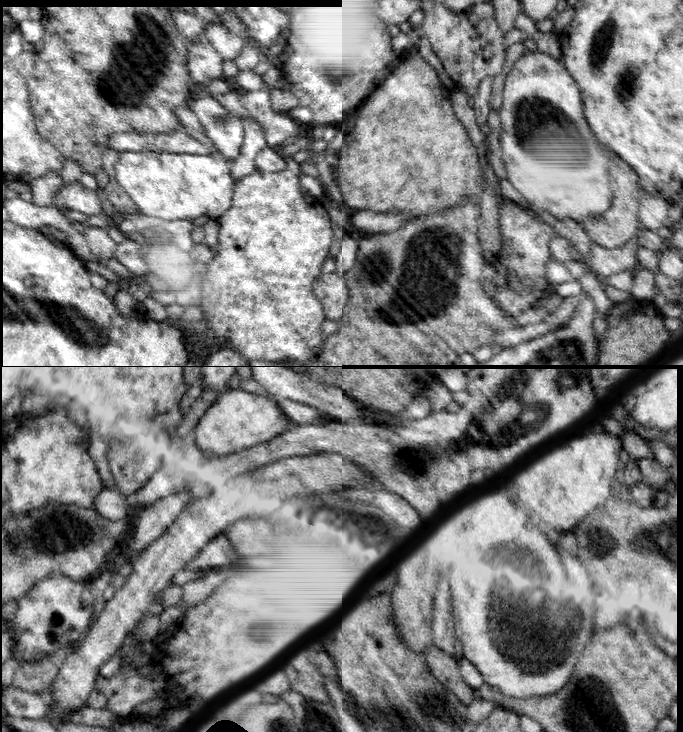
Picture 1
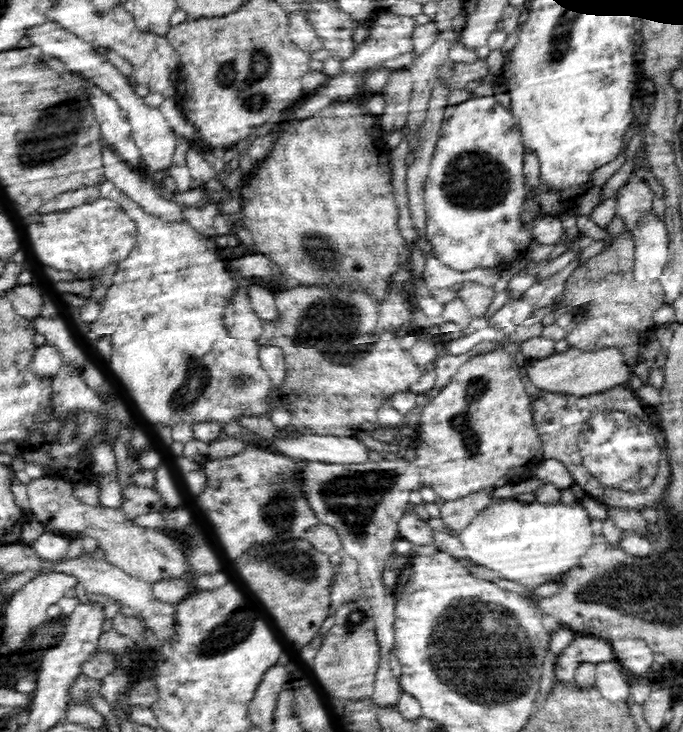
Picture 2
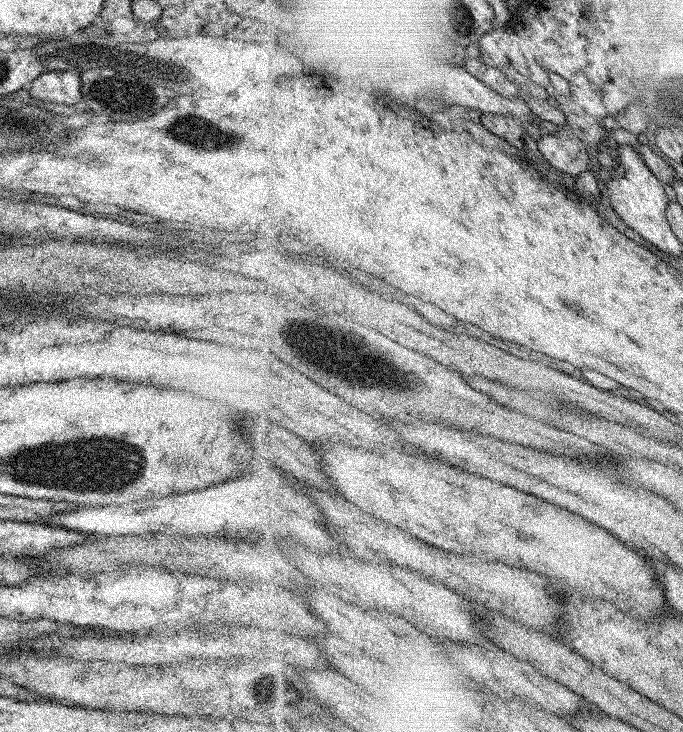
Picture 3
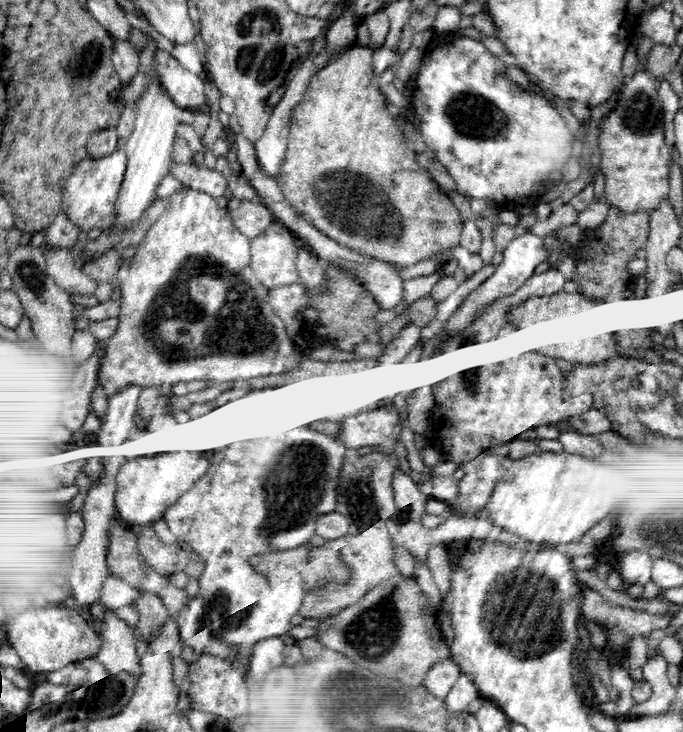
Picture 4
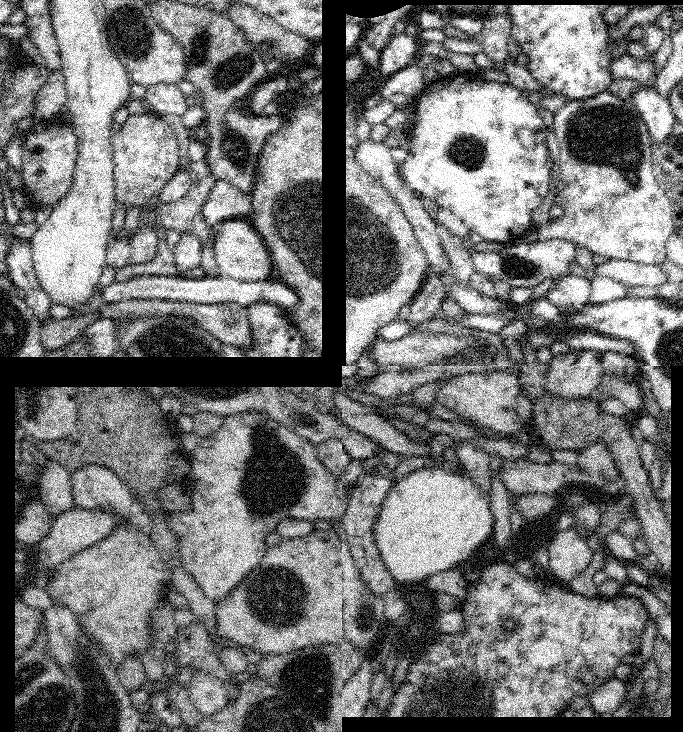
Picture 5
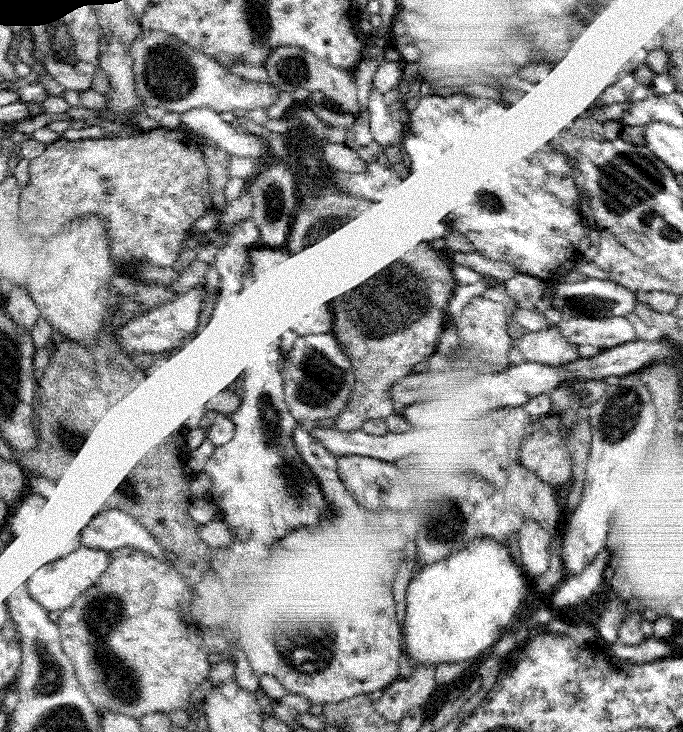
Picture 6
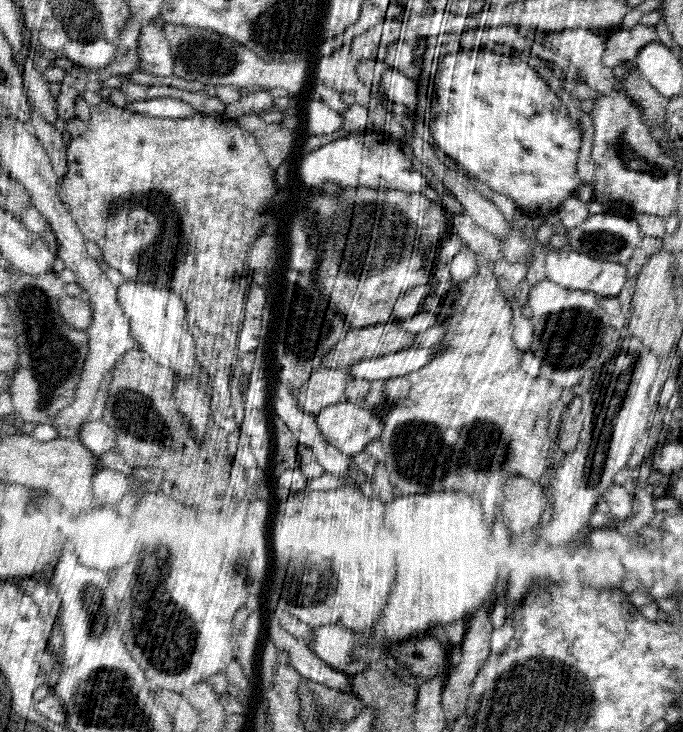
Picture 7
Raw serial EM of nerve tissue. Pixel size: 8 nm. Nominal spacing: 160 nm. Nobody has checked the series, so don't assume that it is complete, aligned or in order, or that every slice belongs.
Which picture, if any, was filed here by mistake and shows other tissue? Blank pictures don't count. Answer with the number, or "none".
3

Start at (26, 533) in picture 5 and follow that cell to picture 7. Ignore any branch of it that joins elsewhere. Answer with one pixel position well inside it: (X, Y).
(109, 486)

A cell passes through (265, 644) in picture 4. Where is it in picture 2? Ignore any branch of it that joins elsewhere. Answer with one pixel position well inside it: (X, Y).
(262, 708)

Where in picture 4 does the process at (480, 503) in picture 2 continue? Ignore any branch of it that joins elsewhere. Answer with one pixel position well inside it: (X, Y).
(482, 475)

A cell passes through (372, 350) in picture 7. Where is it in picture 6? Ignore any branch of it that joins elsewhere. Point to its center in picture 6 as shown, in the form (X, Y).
(419, 387)

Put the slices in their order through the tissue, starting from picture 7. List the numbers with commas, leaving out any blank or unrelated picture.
7, 6, 5, 4, 2, 1

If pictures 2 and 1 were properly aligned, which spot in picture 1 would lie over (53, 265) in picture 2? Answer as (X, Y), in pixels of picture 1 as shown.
(154, 206)

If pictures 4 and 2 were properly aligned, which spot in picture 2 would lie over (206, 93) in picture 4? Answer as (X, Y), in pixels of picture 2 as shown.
(185, 139)

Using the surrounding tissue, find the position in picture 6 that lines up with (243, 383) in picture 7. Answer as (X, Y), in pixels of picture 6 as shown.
(206, 420)

